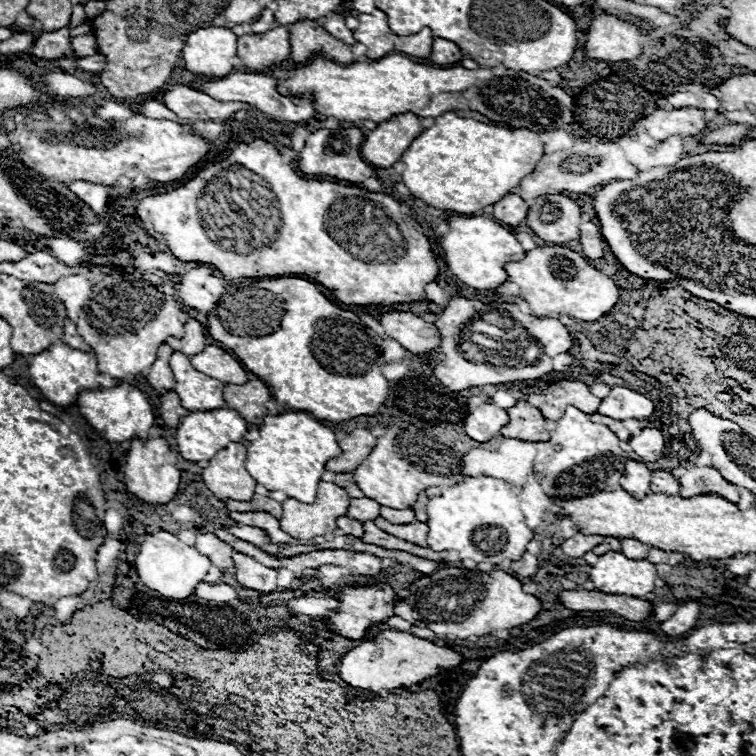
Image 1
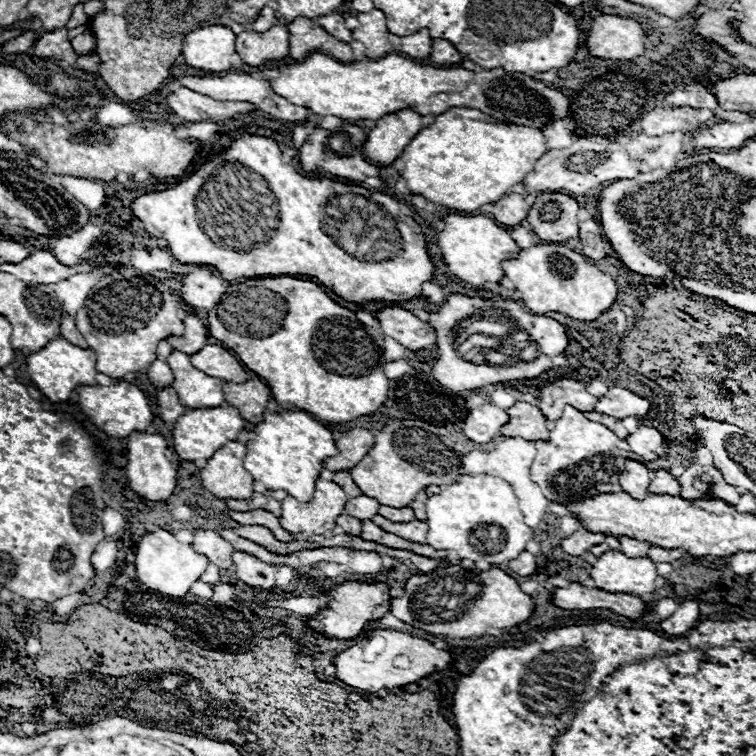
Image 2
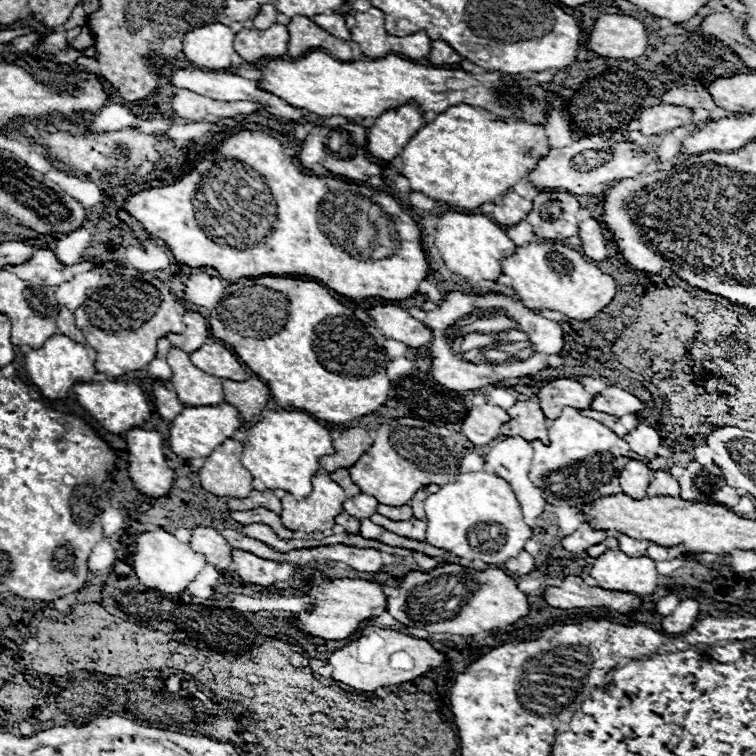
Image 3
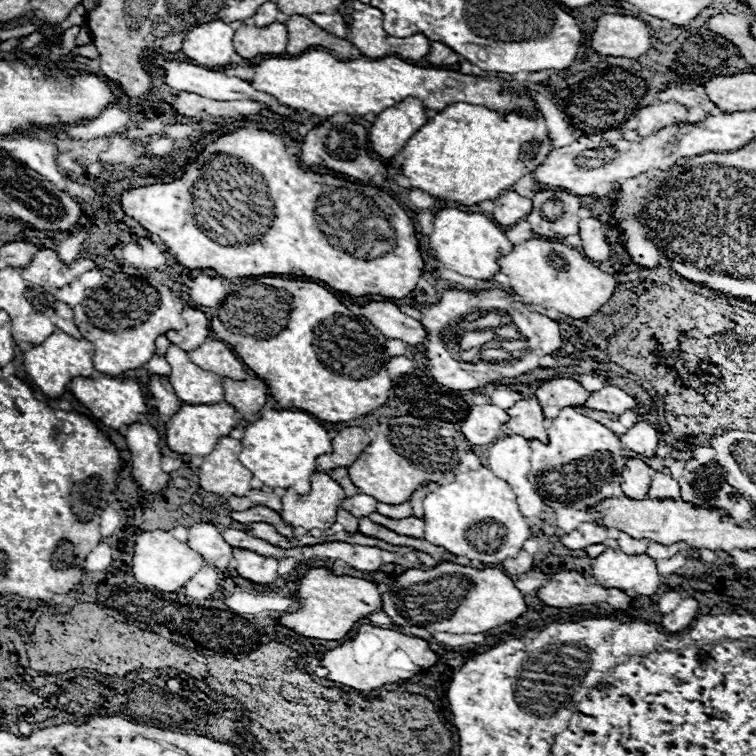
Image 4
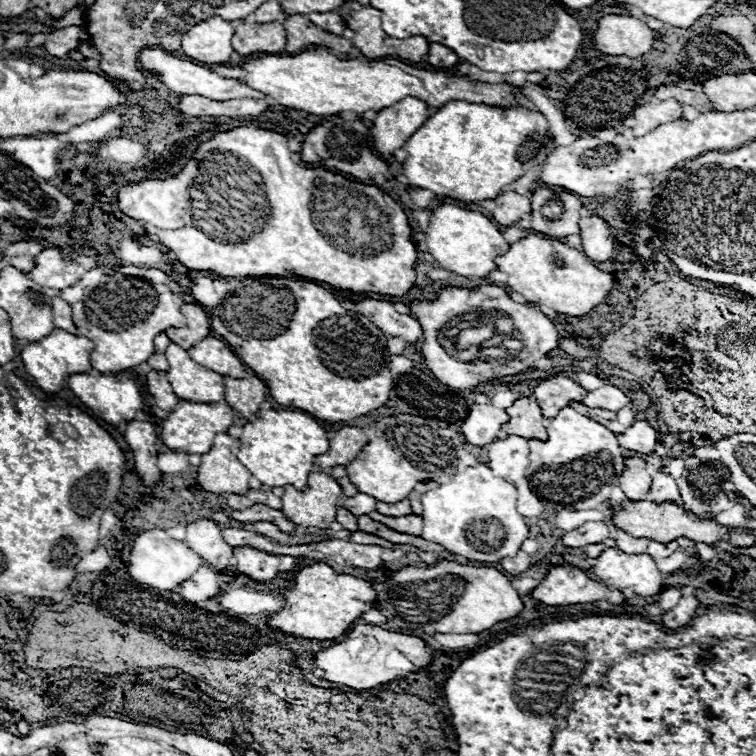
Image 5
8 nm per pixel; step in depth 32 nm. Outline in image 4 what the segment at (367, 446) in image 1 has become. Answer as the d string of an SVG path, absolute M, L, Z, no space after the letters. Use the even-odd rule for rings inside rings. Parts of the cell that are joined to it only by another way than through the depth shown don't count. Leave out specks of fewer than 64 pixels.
M346 426L332 440L332 452L328 456L320 456L320 460L316 460L316 464L322 470L332 470L332 468L338 468L338 466L346 468L358 458L358 454L368 444L370 444L370 438L362 428Z

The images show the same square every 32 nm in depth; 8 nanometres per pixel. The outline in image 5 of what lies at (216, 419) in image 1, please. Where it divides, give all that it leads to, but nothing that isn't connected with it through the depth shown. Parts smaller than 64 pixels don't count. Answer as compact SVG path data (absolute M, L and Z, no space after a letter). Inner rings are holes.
M178 400L174 412L166 416L166 420L160 422L160 440L170 450L184 450L188 454L204 454L210 450L214 436L220 432L226 432L236 420L236 412L228 404L208 404L208 402L190 402L190 400Z

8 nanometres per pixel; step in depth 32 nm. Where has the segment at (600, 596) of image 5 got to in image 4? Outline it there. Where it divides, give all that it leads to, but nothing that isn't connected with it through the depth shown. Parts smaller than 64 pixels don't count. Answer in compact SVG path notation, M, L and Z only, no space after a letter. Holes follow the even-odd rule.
M558 570L552 574L550 582L546 582L536 596L556 608L570 608L576 604L600 604L608 602L614 608L626 610L630 606L630 598L620 590L608 590L600 584L588 584L580 572L574 570Z

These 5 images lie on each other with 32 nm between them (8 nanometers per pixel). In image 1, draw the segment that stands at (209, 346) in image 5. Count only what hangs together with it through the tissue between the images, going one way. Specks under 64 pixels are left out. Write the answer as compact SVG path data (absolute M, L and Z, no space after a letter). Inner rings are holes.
M206 346L200 354L192 356L192 366L206 376L212 376L224 384L244 384L250 380L250 374L234 360L226 350L218 346Z

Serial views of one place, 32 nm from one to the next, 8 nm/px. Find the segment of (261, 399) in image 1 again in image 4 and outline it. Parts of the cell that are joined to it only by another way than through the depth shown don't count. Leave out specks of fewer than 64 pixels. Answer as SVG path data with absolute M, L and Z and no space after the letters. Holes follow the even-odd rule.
M224 378L224 394L226 402L236 408L236 412L242 414L244 420L256 422L260 416L256 416L266 398L268 398L268 386L260 378L246 378L246 380L230 380Z

